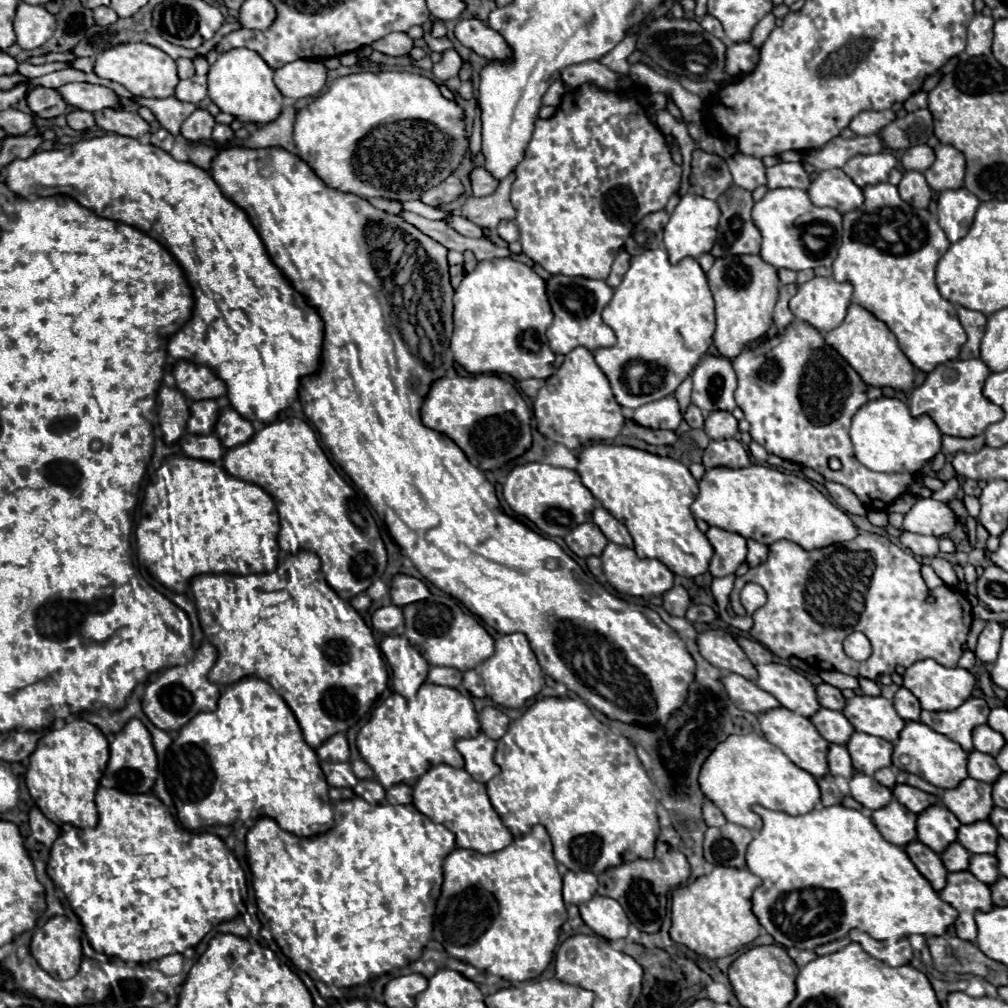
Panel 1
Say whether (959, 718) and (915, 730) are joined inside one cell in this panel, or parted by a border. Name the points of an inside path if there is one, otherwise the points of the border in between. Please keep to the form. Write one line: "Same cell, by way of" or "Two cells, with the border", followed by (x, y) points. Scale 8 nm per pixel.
Two cells, with the border (920, 720), (924, 725), (928, 725), (930, 729), (934, 729), (934, 731), (945, 735), (948, 739), (952, 739), (961, 747)

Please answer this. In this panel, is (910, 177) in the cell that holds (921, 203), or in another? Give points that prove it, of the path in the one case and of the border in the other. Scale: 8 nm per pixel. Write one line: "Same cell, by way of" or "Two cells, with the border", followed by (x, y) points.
Same cell, by way of (917, 179)

